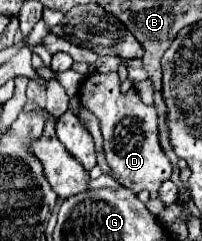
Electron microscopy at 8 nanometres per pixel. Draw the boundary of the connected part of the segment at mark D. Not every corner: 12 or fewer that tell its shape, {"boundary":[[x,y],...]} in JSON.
{"boundary":[[89,72],[79,100],[101,122],[115,180],[157,192],[173,164],[155,104]]}

